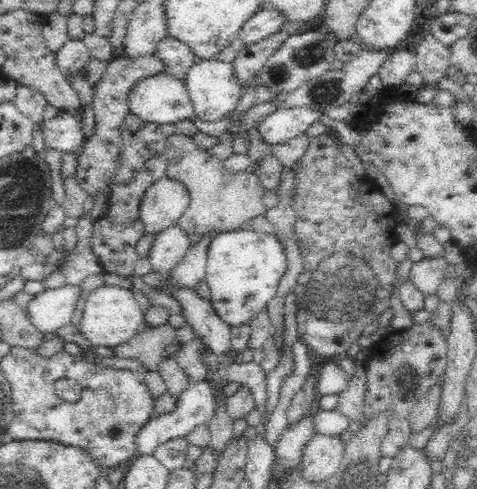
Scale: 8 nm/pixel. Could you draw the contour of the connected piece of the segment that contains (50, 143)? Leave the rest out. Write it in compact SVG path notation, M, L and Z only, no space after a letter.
M60 110L52 120L43 121L45 147L60 150L64 153L74 153L85 142L85 126L76 119L75 112Z

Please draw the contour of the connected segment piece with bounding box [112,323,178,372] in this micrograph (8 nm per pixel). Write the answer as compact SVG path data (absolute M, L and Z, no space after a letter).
M164 323L141 329L130 340L114 346L112 351L120 358L137 359L148 371L154 372L159 370L159 362L166 346L176 343L176 329L169 323Z

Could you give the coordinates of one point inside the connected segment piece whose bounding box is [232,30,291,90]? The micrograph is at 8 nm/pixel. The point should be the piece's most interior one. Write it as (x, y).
(248, 62)

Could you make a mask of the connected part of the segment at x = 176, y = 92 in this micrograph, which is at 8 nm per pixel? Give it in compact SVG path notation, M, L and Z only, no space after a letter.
M168 73L138 80L130 91L129 113L154 124L176 124L195 116L185 81Z

